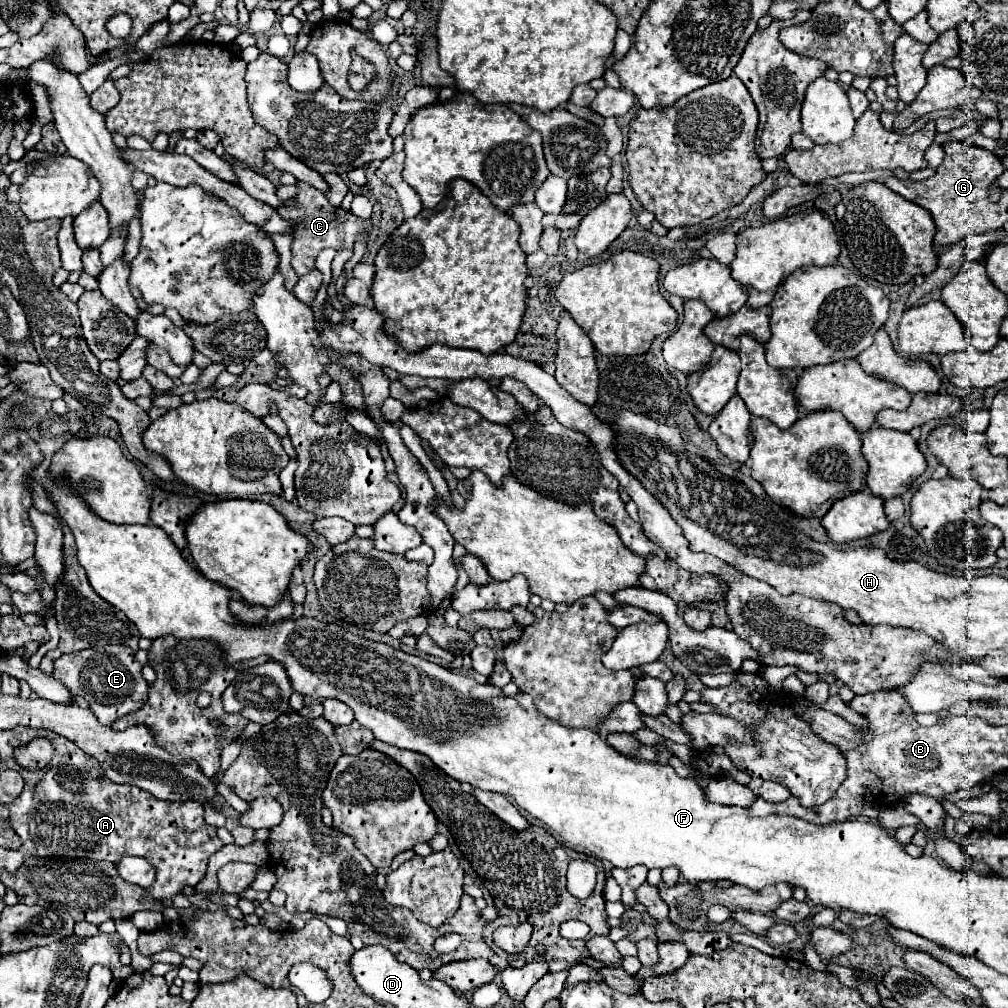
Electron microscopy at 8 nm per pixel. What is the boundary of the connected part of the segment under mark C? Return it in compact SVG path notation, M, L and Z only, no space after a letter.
M297 183L297 197L287 201L283 207L277 209L277 213L285 219L289 219L293 223L293 227L297 229L295 231L295 239L293 239L293 245L291 245L291 251L293 251L293 259L291 259L291 265L293 269L297 271L297 275L307 275L309 271L315 269L315 257L319 255L321 249L325 247L333 247L333 249L351 249L353 247L353 241L355 241L355 235L361 233L361 231L367 231L371 229L371 221L363 221L355 215L351 215L349 211L345 213L341 207L331 207L327 197L313 189L311 185L305 185L305 183Z

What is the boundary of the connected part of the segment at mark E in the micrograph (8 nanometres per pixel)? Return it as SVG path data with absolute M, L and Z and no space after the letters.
M105 645L101 649L83 649L77 653L61 655L55 661L53 677L67 685L73 695L83 697L89 709L103 725L111 725L123 715L135 713L147 701L147 681L141 675L143 665L135 659L135 653L127 645Z

